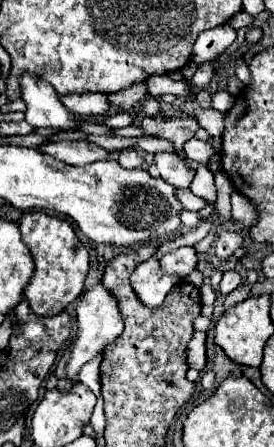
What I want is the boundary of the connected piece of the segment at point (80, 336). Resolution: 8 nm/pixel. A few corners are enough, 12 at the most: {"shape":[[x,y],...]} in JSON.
{"shape":[[101,281],[77,303],[77,331],[55,375],[77,383],[81,365],[123,331],[119,301]]}

